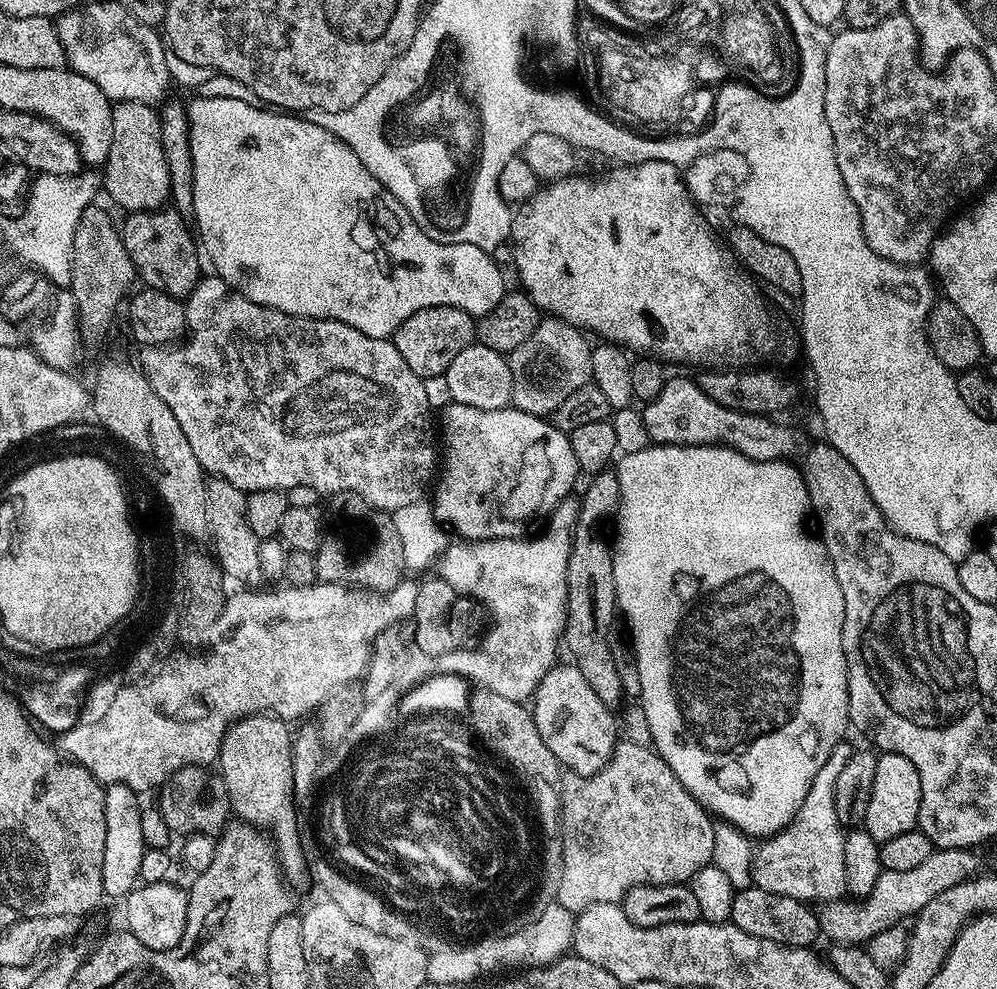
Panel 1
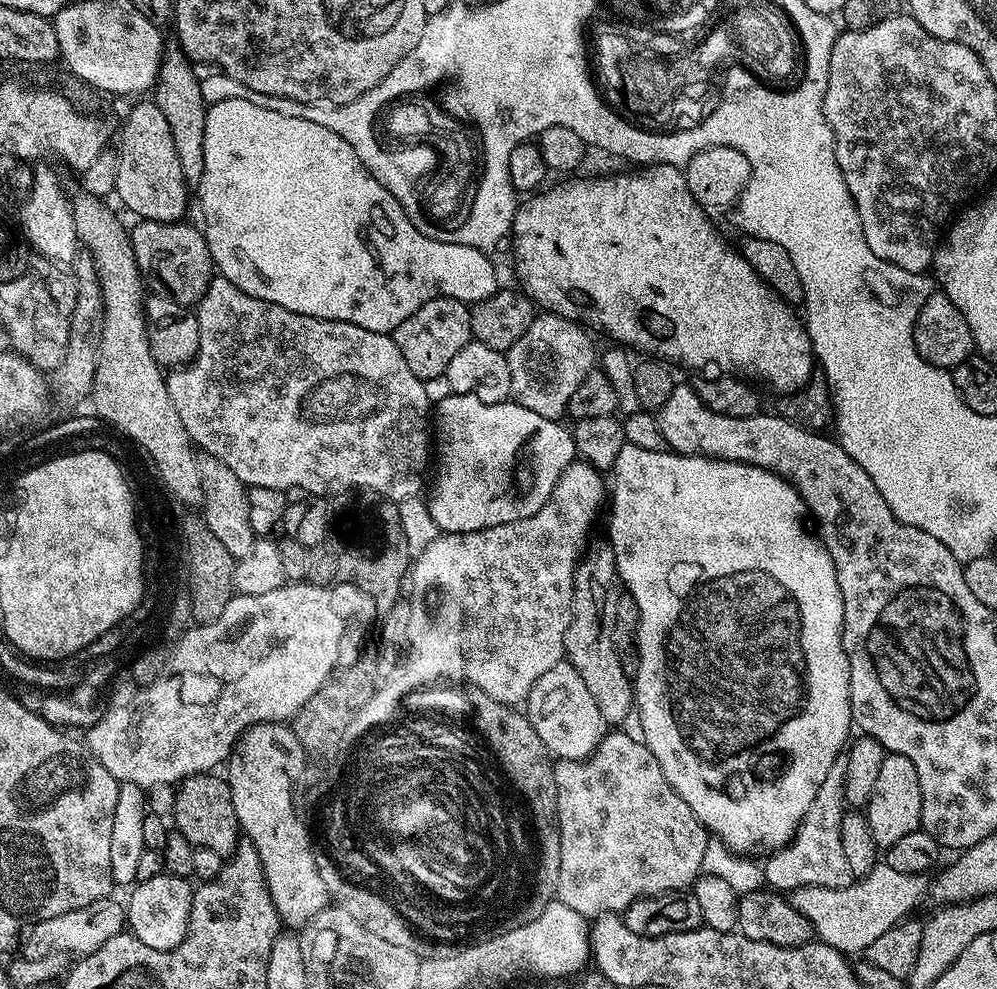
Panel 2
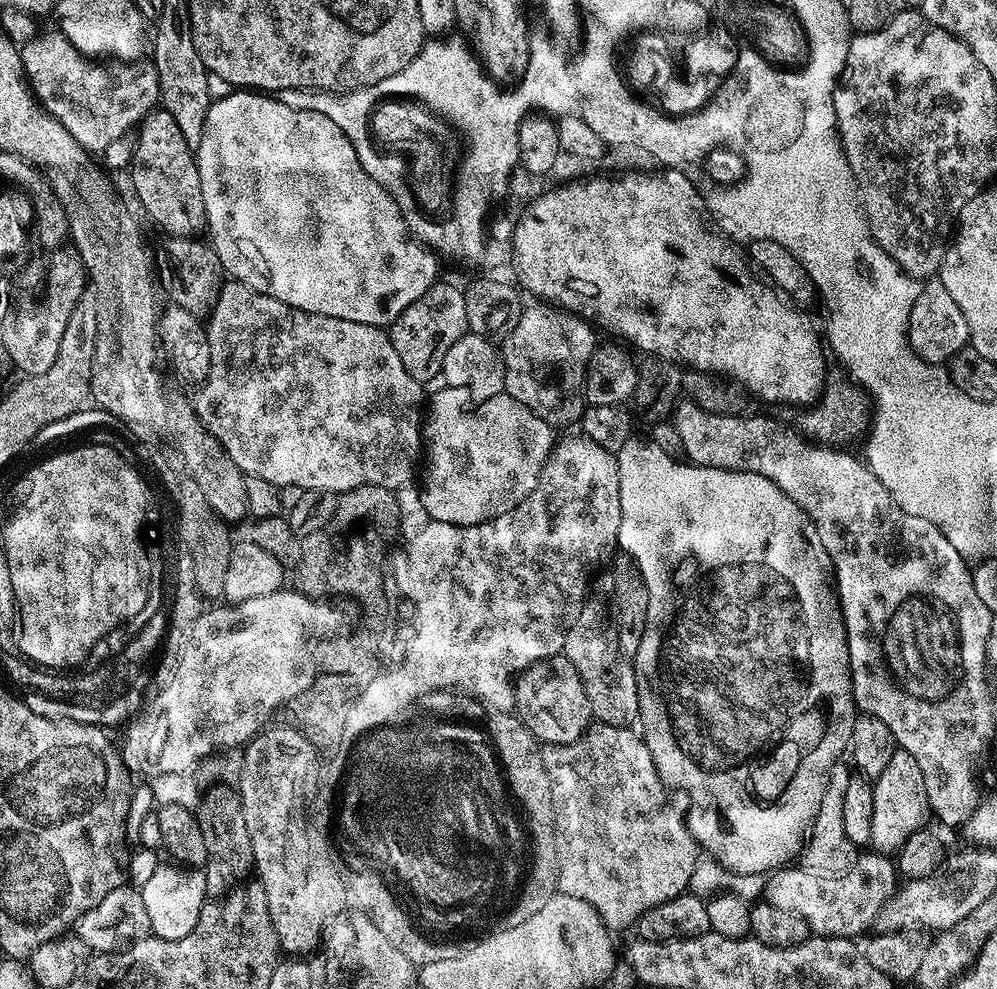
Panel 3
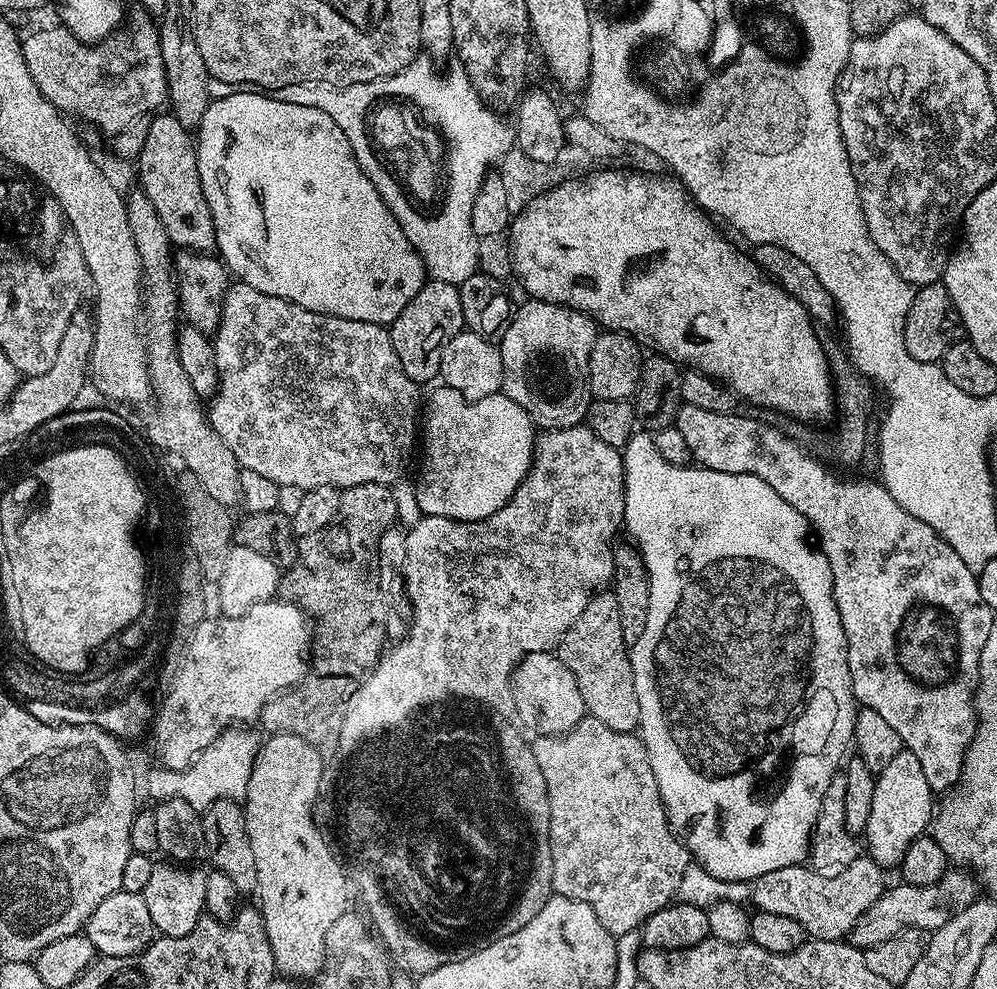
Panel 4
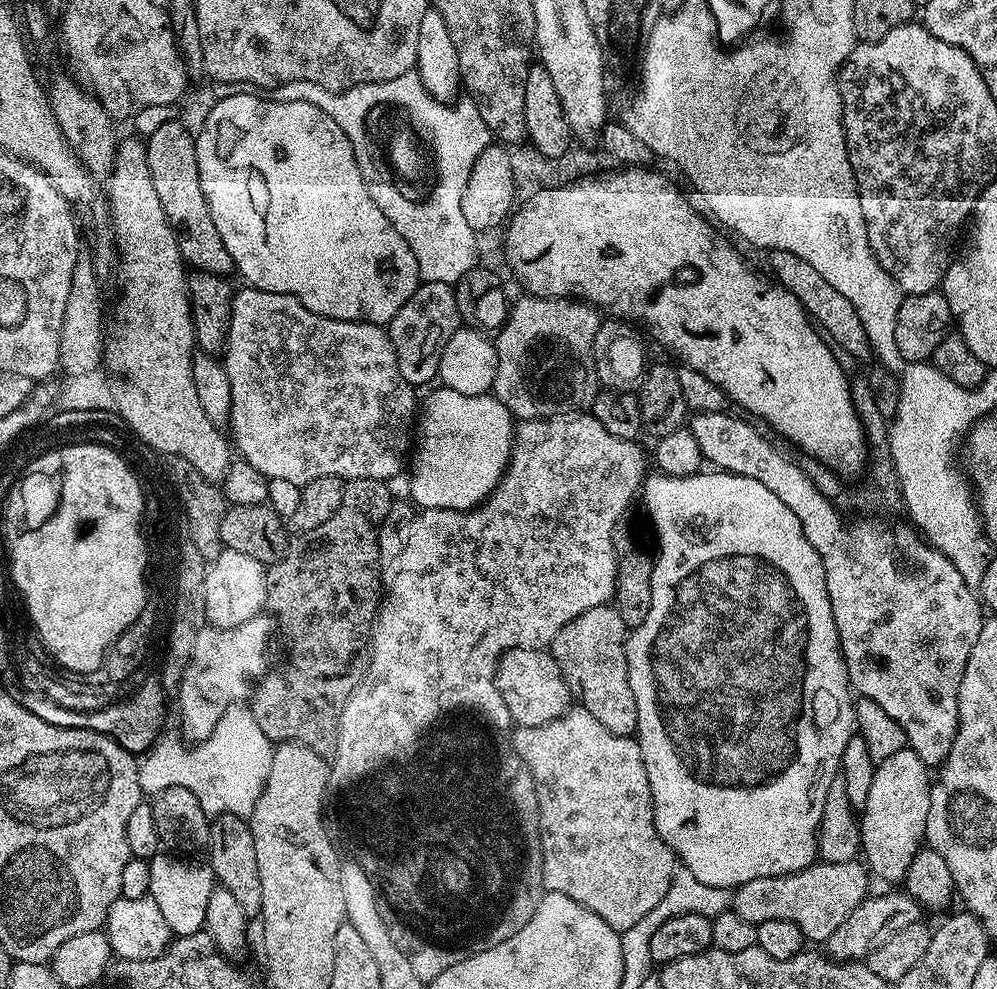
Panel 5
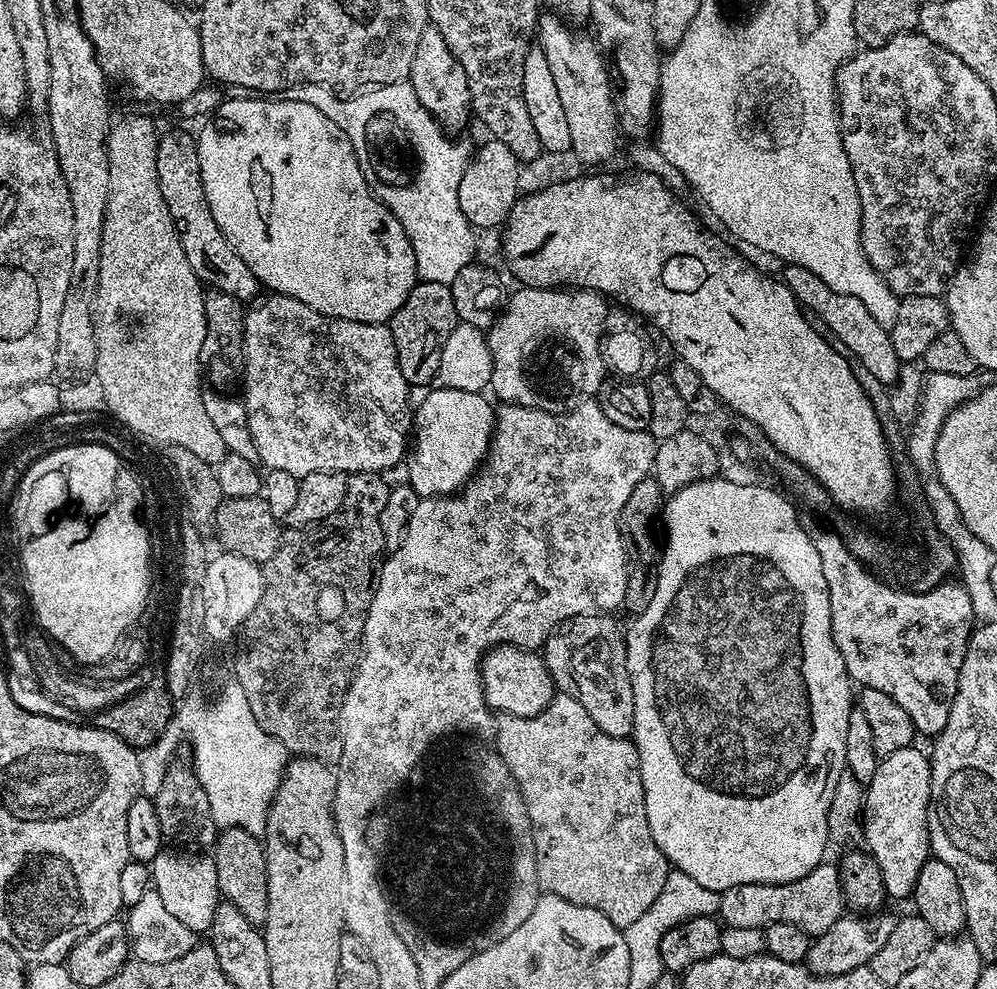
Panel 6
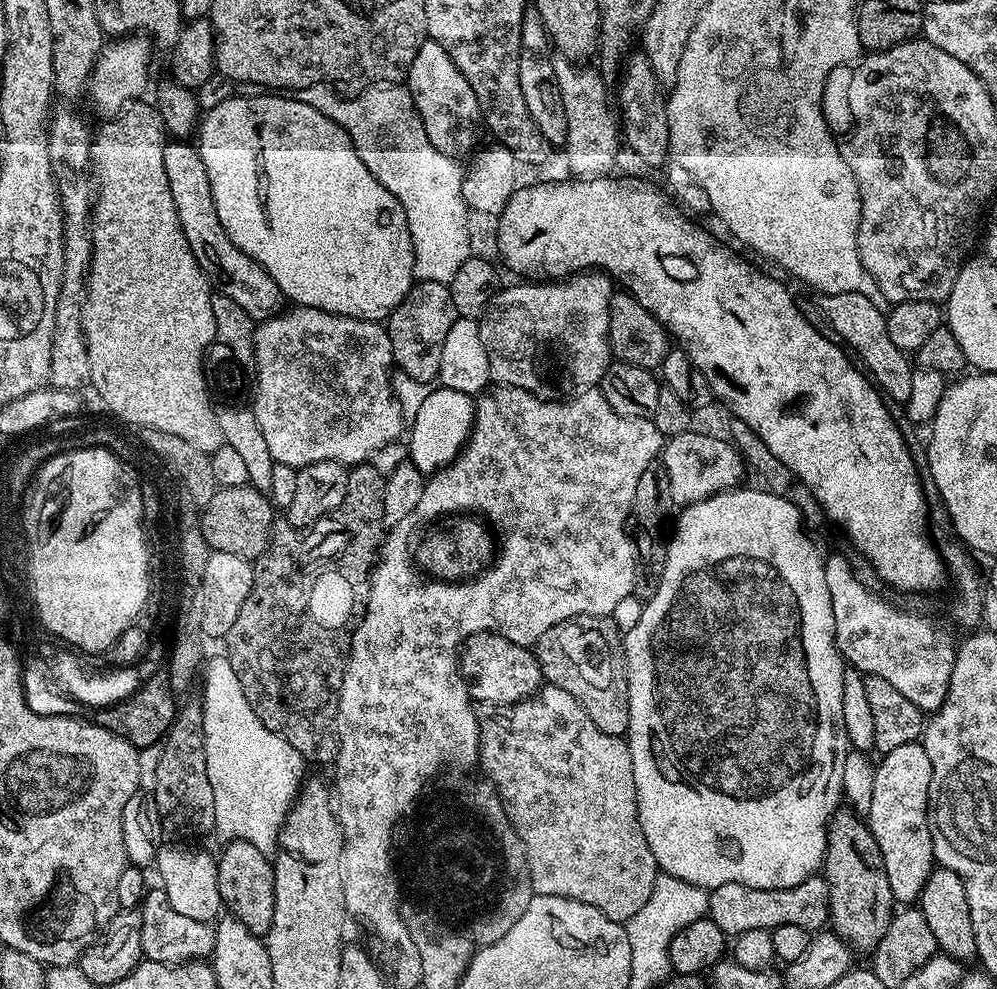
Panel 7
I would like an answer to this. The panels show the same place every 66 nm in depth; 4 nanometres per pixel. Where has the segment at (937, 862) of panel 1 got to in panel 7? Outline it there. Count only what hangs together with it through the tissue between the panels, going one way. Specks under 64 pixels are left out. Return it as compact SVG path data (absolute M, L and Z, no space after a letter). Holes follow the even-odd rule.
M820 874L806 878L806 882L798 882L798 886L778 890L762 890L754 886L742 886L738 882L726 882L708 892L707 919L712 920L714 926L718 926L718 930L722 930L729 938L746 934L746 930L771 930L778 926L802 926L802 930L815 934L829 923L828 883Z

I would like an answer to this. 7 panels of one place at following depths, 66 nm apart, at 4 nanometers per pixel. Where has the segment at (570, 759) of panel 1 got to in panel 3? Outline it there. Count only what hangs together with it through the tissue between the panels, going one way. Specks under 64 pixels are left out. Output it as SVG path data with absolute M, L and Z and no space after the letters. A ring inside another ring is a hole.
M563 658L541 660L517 675L516 706L520 721L536 735L541 745L569 744L580 739L588 731L594 717L590 710L590 698L582 690L582 678Z

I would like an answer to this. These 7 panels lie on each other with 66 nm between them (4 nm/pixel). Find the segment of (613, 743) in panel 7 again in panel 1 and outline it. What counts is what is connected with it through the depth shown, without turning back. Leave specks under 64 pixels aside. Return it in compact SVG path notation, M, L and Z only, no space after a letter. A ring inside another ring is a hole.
M621 739L612 752L611 758L602 770L593 776L568 774L560 781L560 827L563 829L564 857L562 858L561 884L557 888L555 903L561 904L567 912L579 914L595 904L620 904L624 895L634 886L643 884L688 884L698 870L712 863L714 854L714 820L708 809L701 806L688 793L686 786L678 782L674 770L647 743L639 744L636 740Z

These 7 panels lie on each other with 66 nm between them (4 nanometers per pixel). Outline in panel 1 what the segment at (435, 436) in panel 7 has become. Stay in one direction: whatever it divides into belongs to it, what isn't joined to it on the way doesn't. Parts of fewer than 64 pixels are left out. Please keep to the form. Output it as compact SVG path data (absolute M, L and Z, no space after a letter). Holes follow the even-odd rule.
M445 404L444 413L438 416L438 428L442 433L442 467L434 484L434 509L440 524L452 530L456 528L457 537L465 540L510 538L517 535L516 520L547 517L561 500L569 499L571 492L568 491L575 486L577 476L569 433L559 432L545 417L526 414L511 406L478 410L474 406Z

